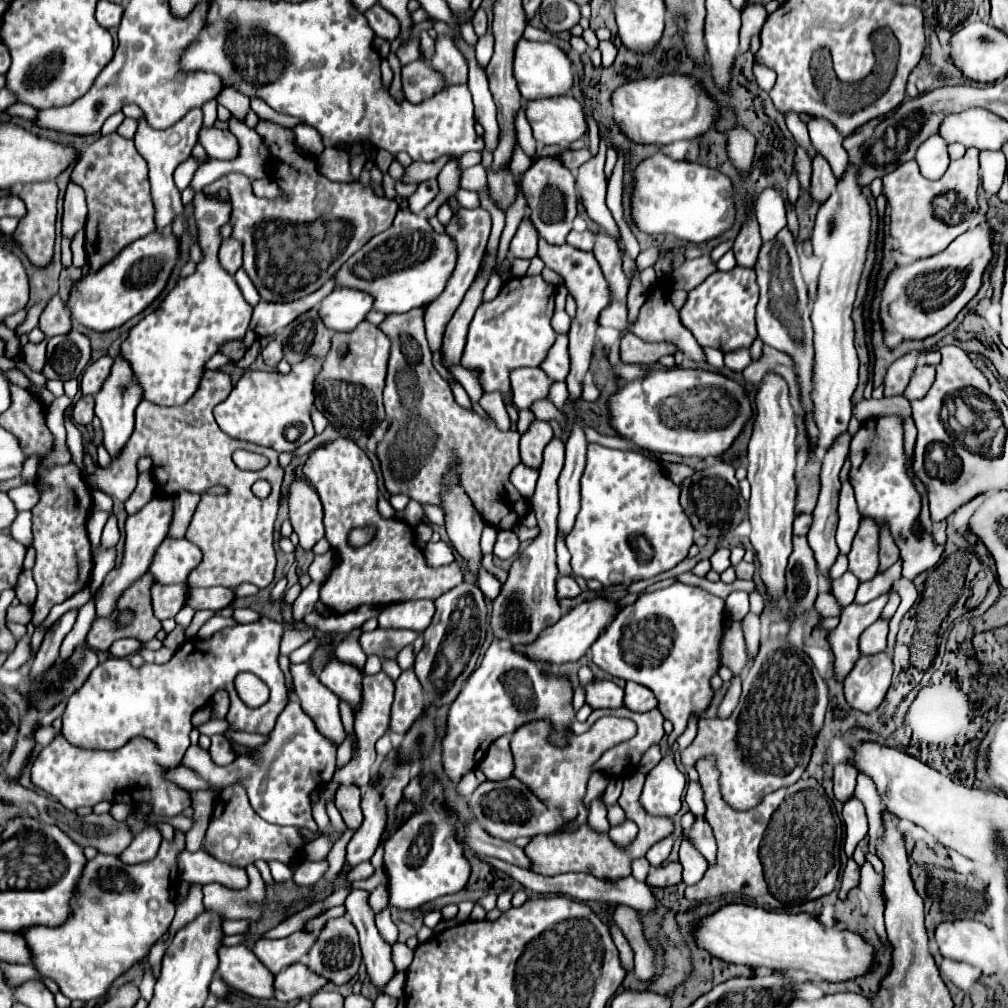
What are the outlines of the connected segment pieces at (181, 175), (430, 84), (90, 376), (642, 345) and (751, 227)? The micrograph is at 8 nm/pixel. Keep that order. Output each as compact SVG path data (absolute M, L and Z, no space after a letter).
M191 155L187 161L183 161L183 163L177 167L177 171L175 171L175 183L177 183L177 189L179 189L179 191L183 191L183 189L191 183L195 171L197 171L201 165L203 165L203 161L199 161L199 159L195 159L195 157Z
M425 59L407 63L401 71L403 77L403 95L411 103L421 103L423 99L433 97L445 87L445 77L433 69Z
M103 355L101 359L93 361L85 373L83 373L83 379L81 379L81 393L83 395L93 395L93 393L99 393L105 379L109 377L111 373L111 367L113 367L113 359L109 355Z
M627 333L621 339L621 361L623 363L639 363L639 365L649 365L649 363L657 363L663 355L673 355L677 351L675 343L645 343L641 337Z
M747 219L747 223L743 225L739 237L735 239L733 245L733 253L737 259L739 267L747 267L753 269L759 257L759 249L761 249L761 235L759 235L759 225L755 219Z

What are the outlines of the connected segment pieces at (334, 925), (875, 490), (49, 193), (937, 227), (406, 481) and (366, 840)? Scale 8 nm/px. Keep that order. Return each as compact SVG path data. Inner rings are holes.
M347 917L331 919L317 935L313 951L305 959L311 971L325 975L335 985L349 983L359 969L361 949L355 925Z
M877 415L867 419L861 429L853 435L851 439L851 447L849 447L849 461L851 461L851 473L849 473L849 483L853 485L855 491L855 499L857 499L857 507L859 507L859 515L863 519L871 519L875 521L879 527L887 525L891 531L891 537L895 541L895 545L899 547L901 553L901 561L903 561L903 575L907 579L915 579L917 575L921 575L923 571L931 569L943 555L945 545L939 545L933 537L933 533L929 533L923 523L921 523L921 493L915 487L911 475L909 475L909 465L907 465L907 453L905 453L905 443L903 443L903 417L901 415Z
M45 181L41 185L23 185L19 197L27 205L27 217L19 221L17 231L11 235L11 241L23 251L23 255L31 261L31 265L43 269L53 259L55 245L55 217L57 217L57 193L59 187L55 181Z
M967 149L961 159L951 161L947 173L937 181L925 179L917 161L907 161L883 177L883 193L891 207L891 235L905 257L915 261L933 257L971 227L973 219L979 215L977 197L981 175L977 157L977 149Z
M421 309L389 315L381 323L381 329L393 339L389 375L383 391L389 429L385 439L377 443L377 459L387 491L391 495L405 493L421 505L443 509L443 493L447 491L445 477L455 473L459 491L465 495L473 491L469 499L483 521L497 531L511 531L529 513L529 501L509 481L513 467L521 463L519 437L511 437L511 429L497 429L489 415L481 417L473 409L455 403L449 383L431 363Z
M373 781L369 785L367 793L363 795L361 809L363 809L363 823L347 845L347 865L349 867L355 867L373 857L373 853L381 841L381 833L385 829L387 815L383 811L381 795Z

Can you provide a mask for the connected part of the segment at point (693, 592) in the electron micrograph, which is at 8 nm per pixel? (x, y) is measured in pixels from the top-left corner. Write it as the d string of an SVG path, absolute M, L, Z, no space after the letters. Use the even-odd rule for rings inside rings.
M675 581L665 589L641 595L633 603L633 609L627 605L609 625L609 631L593 643L591 659L613 677L635 681L653 691L659 701L657 709L675 727L673 737L669 735L673 743L687 729L689 717L701 715L711 705L711 677L721 667L723 631L725 601L701 587Z

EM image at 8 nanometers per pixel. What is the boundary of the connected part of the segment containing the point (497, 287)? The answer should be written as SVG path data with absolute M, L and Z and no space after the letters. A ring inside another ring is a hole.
M498 274L492 275L483 292L483 301L491 301L497 297L503 287L503 282Z

